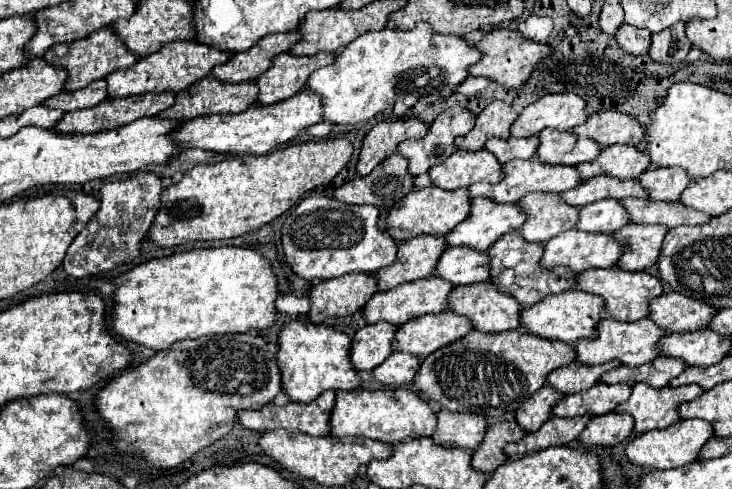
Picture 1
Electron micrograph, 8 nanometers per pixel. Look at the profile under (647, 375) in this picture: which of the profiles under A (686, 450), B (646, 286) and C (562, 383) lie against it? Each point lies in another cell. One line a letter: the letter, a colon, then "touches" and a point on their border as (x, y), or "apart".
A: apart
B: apart
C: touches (607, 371)

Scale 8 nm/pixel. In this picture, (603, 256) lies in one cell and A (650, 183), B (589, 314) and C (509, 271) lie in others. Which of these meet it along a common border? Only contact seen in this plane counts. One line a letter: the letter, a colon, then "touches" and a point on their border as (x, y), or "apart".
A: apart
B: apart
C: touches (554, 268)

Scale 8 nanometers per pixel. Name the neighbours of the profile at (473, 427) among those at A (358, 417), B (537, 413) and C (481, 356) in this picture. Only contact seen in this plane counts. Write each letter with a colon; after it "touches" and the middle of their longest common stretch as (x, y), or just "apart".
A: touches (435, 423)
B: apart
C: touches (465, 412)

